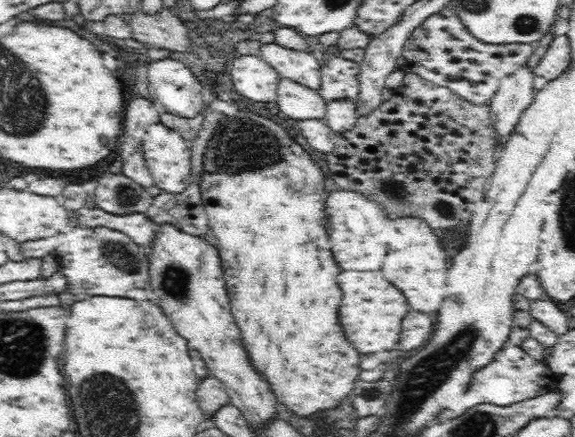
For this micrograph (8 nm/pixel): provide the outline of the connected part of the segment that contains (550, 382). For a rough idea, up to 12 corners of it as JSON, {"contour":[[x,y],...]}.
{"contour":[[505,345],[474,373],[462,400],[506,406],[552,392],[557,376],[540,359]]}

